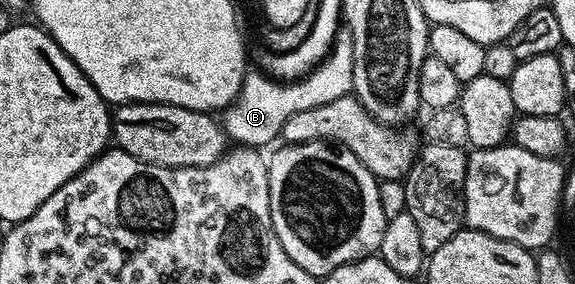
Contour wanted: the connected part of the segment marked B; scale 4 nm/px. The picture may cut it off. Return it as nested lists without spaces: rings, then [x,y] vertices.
[[[342,25],[335,33],[334,44],[326,58],[299,79],[279,81],[258,69],[251,70],[242,79],[241,91],[221,112],[220,122],[235,144],[263,149],[281,136],[288,117],[304,113],[304,109],[316,109],[316,105],[328,105],[328,101],[351,94],[353,85],[354,42],[349,27]]]

